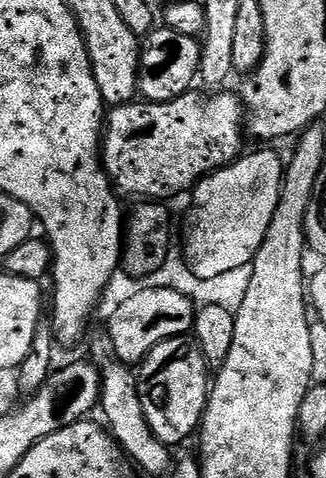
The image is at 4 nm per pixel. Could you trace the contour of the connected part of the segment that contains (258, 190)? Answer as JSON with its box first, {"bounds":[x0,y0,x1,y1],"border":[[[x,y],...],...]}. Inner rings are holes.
{"bounds":[183,150,285,280],"border":[[[271,150],[246,153],[234,163],[208,173],[192,189],[191,206],[183,224],[183,252],[190,272],[199,280],[215,280],[241,268],[246,269],[268,232],[280,200],[285,162]]]}

